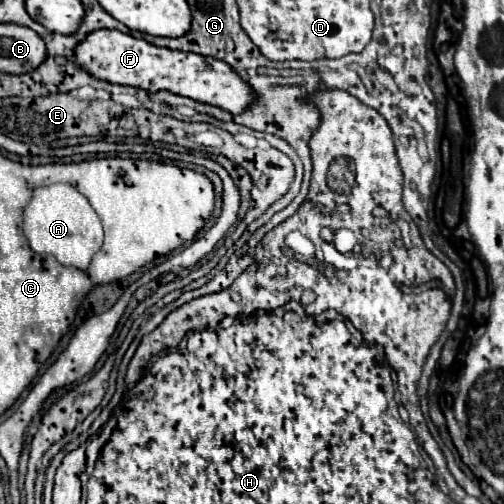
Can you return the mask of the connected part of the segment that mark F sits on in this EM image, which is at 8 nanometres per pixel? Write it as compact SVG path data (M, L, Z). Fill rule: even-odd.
M101 28L101 30L89 32L75 46L73 58L81 70L89 72L97 80L143 88L149 94L159 90L169 90L173 94L187 96L197 102L223 108L231 114L239 114L253 100L251 88L225 62L215 58L205 58L201 54L187 54L187 52L175 52L169 48L157 48L145 42L143 38L133 38L131 34L123 34L119 30Z

